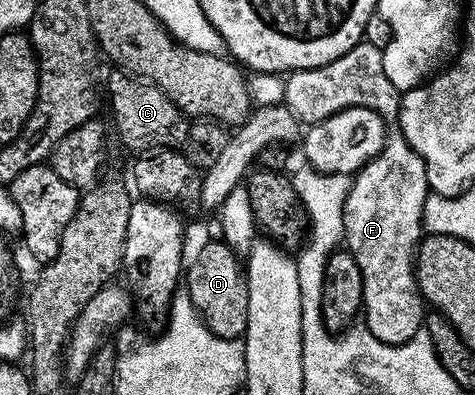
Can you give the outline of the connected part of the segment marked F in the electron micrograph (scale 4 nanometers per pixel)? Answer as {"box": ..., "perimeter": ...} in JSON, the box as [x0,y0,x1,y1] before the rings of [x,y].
{"box":[283,41,429,347],"perimeter":[[[361,41],[349,53],[337,57],[324,67],[312,67],[309,71],[292,71],[286,76],[283,89],[283,103],[300,121],[318,121],[336,114],[345,107],[363,106],[375,110],[387,126],[384,145],[375,159],[356,171],[351,179],[351,188],[345,197],[343,206],[343,237],[346,250],[357,261],[361,268],[361,285],[363,286],[362,322],[377,337],[377,341],[396,347],[409,341],[425,327],[425,300],[419,293],[415,280],[414,257],[416,250],[424,238],[423,210],[429,194],[427,186],[427,170],[423,159],[405,141],[399,128],[399,101],[401,93],[385,77],[383,53],[372,43]]]}

